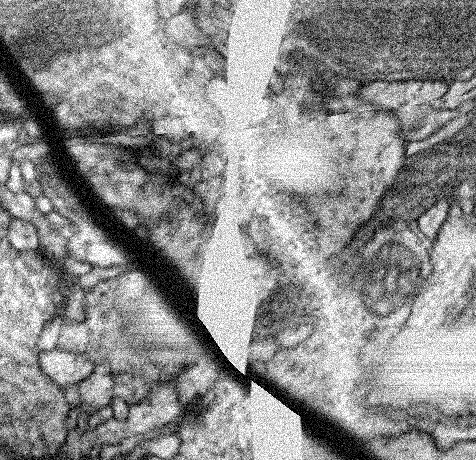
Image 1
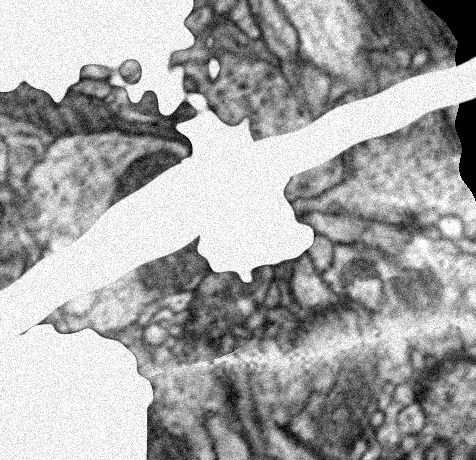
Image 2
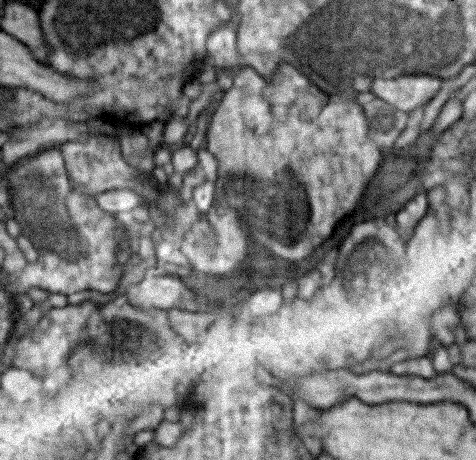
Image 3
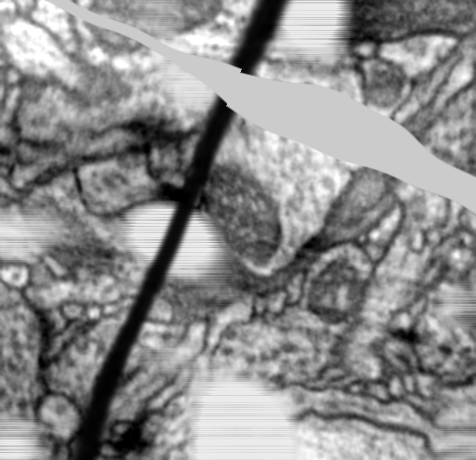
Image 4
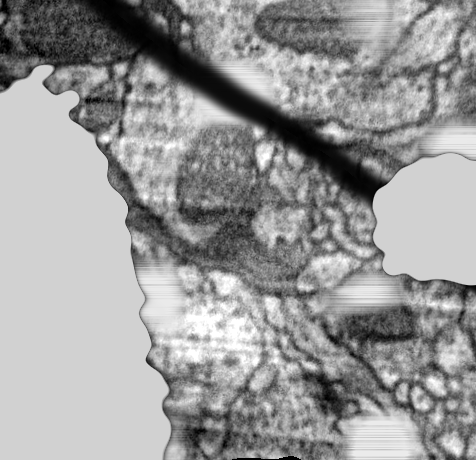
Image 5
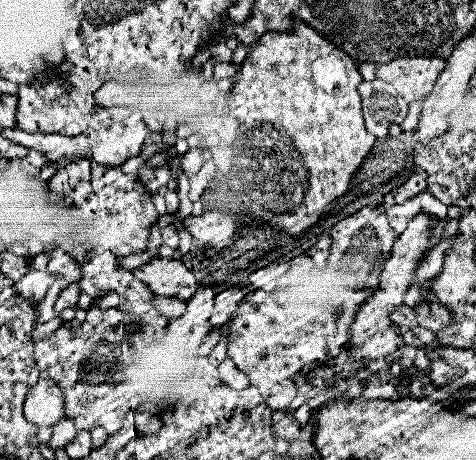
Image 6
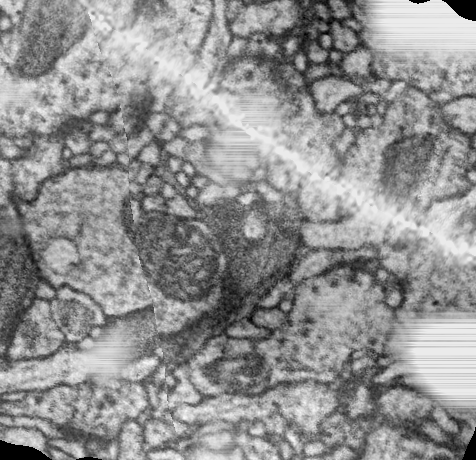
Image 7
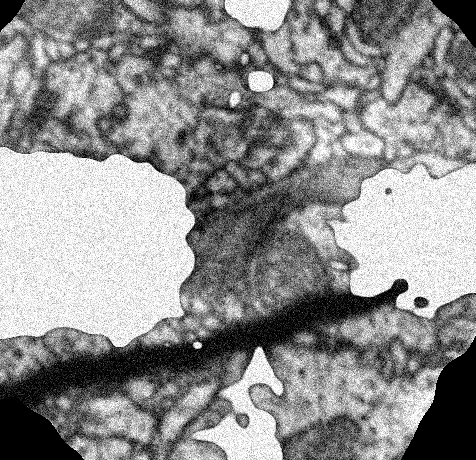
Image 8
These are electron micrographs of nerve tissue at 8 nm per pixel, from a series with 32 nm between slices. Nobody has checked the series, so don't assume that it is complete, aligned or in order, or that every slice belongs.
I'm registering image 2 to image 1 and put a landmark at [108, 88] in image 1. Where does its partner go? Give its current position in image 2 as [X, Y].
[179, 380]

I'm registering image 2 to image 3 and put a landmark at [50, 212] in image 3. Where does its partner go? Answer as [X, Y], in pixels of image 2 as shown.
[345, 398]

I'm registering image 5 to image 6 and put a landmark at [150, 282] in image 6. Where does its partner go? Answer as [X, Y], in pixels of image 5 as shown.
[342, 276]

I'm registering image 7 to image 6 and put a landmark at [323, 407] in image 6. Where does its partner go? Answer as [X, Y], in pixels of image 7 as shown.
[387, 384]

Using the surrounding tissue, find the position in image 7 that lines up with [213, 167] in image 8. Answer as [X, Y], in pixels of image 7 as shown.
[284, 329]

